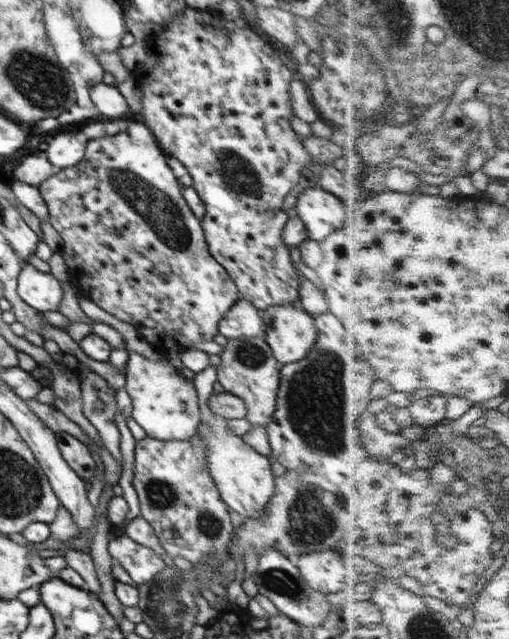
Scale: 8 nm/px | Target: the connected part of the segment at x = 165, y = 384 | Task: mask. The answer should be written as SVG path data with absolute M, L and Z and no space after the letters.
M93 322L91 326L92 333L107 341L111 348L127 350L129 359L125 372L125 390L133 405L133 420L145 430L147 437L161 440L189 440L194 437L201 424L194 381L187 379L167 361L150 360L135 351L128 350L122 334L112 326L101 322Z

